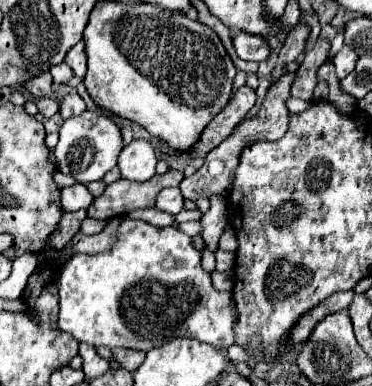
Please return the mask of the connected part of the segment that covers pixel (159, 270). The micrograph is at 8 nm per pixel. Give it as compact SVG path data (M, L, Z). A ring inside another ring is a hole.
M125 219L121 221L121 225L115 231L115 241L113 245L103 251L103 253L85 253L85 255L75 255L71 257L65 265L63 271L59 273L59 329L73 335L77 341L99 347L99 345L107 345L107 347L127 347L127 349L137 349L137 351L149 351L153 347L159 347L175 337L193 337L199 339L207 345L213 345L217 349L227 349L235 343L235 321L237 321L237 309L235 309L235 299L231 291L217 291L211 285L211 273L207 273L201 267L201 253L195 249L193 239L189 235L185 235L183 231L179 231L177 227L153 227L145 221L137 221L137 219Z

